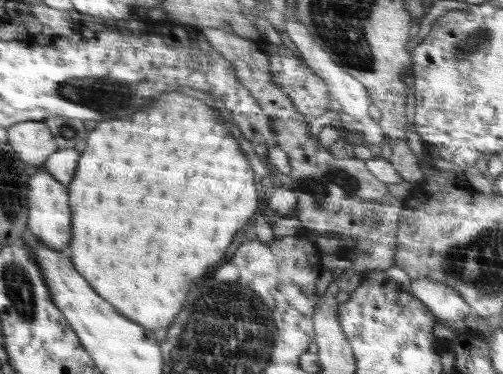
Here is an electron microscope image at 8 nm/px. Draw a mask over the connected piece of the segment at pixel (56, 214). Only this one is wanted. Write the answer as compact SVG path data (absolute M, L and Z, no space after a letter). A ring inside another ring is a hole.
M44 169L31 175L28 181L27 231L50 249L58 249L69 256L70 241L72 241L72 212L70 211L68 190L65 185L56 181Z

